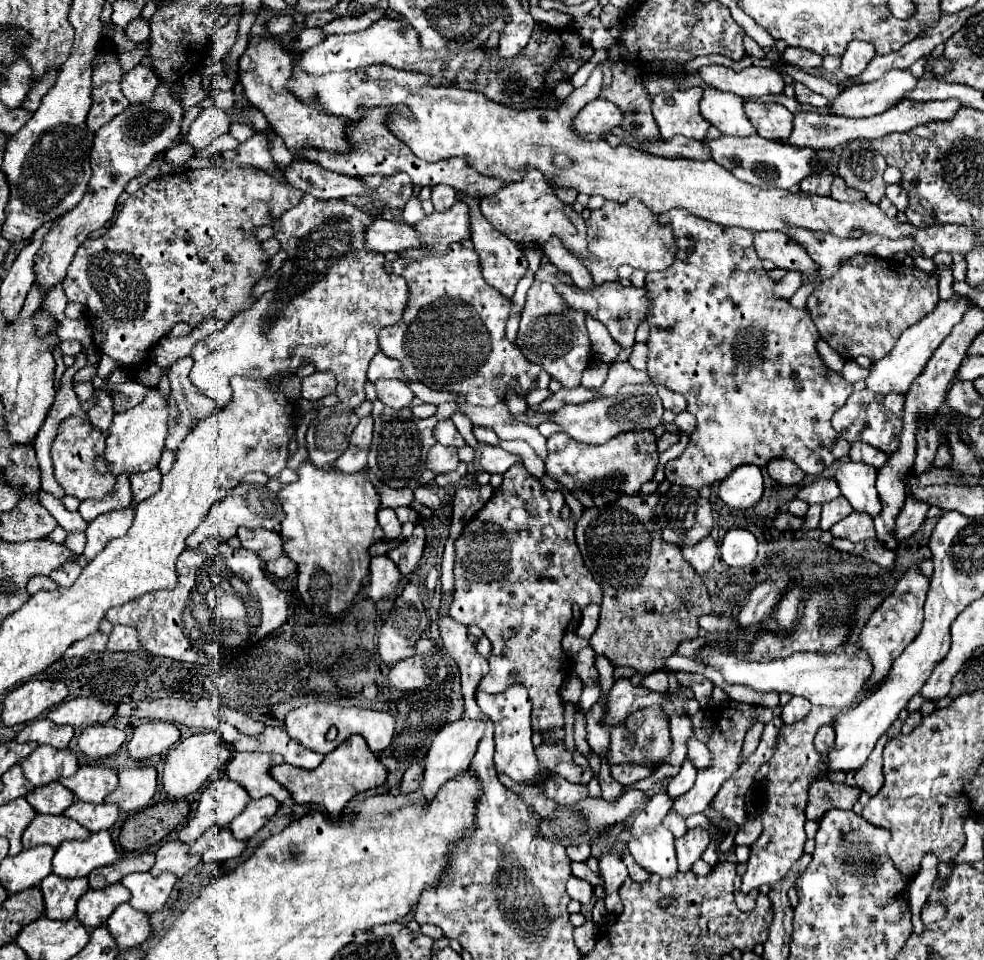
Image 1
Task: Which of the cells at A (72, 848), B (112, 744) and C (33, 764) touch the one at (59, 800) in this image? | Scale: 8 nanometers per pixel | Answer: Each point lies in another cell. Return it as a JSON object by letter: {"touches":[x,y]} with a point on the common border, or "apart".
{"A":"apart","B":"apart","C":{"touches":[46,784]}}

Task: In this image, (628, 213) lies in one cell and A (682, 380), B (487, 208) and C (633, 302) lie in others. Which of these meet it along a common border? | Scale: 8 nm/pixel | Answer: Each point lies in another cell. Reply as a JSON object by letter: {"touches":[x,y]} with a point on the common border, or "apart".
{"A":{"touches":[674,244]},"B":{"touches":[586,239]},"C":{"touches":[605,282]}}

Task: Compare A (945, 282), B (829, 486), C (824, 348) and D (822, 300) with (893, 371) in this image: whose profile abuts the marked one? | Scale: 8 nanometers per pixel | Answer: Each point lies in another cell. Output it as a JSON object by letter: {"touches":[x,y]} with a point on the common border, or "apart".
{"A":{"touches":[948,297]},"B":"apart","C":"apart","D":{"touches":[903,330]}}

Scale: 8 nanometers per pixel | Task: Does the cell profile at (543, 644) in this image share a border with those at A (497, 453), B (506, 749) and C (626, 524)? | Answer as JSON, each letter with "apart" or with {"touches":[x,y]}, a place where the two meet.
{"A":{"touches":[512,466]},"B":{"touches":[506,690]},"C":{"touches":[586,565]}}

